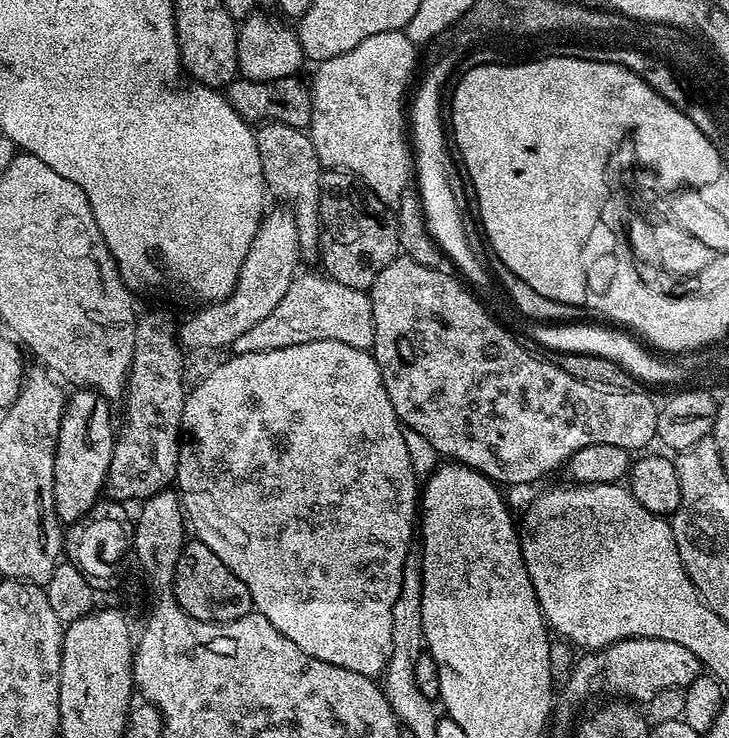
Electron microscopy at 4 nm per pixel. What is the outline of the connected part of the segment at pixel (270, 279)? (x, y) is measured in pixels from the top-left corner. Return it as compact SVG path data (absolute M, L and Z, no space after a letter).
M269 207L265 211L264 218L260 221L258 230L254 234L254 242L250 242L250 250L246 250L242 270L238 270L236 285L230 295L224 300L217 300L215 304L197 307L195 309L197 312L184 325L179 325L178 340L185 349L193 348L196 352L202 351L203 348L231 349L233 342L242 338L242 334L246 334L246 330L250 330L258 322L262 322L262 318L266 318L266 314L270 314L270 310L274 310L274 306L278 306L278 302L282 302L286 290L290 290L292 281L298 275L296 267L302 264L302 253L298 246L298 226L294 226L294 214L291 208L276 207L280 208Z

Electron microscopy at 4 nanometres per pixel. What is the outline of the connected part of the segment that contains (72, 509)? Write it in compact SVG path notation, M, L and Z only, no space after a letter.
M91 388L73 391L67 397L62 426L58 430L58 446L54 458L54 506L61 525L81 520L89 510L97 507L96 500L105 491L112 451L116 445L112 408L109 401Z

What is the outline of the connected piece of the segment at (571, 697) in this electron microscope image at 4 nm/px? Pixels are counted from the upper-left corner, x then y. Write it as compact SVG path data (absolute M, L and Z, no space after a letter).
M631 636L628 640L619 640L605 648L588 650L584 656L573 663L567 673L568 681L564 684L564 700L568 704L580 704L583 700L588 700L591 696L596 696L599 692L609 692L609 697L627 698L632 702L647 702L658 694L658 690L670 690L671 688L686 689L691 686L695 679L702 674L702 665L686 646L678 646L678 642L666 642L666 638L638 638Z

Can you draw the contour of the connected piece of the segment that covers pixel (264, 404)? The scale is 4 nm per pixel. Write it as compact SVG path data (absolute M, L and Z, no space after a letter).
M333 340L302 342L278 350L242 352L229 357L209 376L202 377L200 385L184 397L180 461L174 484L184 506L187 523L191 531L192 528L196 531L193 532L195 539L210 546L210 550L214 550L214 554L218 554L218 558L222 558L222 562L226 562L226 566L230 566L230 570L234 570L234 574L246 582L253 609L261 612L274 630L282 630L282 634L286 634L286 638L290 638L298 650L310 654L310 658L354 670L354 674L383 677L392 649L390 630L394 622L394 602L398 602L404 567L414 548L422 488L410 462L410 450L406 450L405 429L396 416L394 406L390 406L390 394L386 394L378 362L372 357L371 351Z

